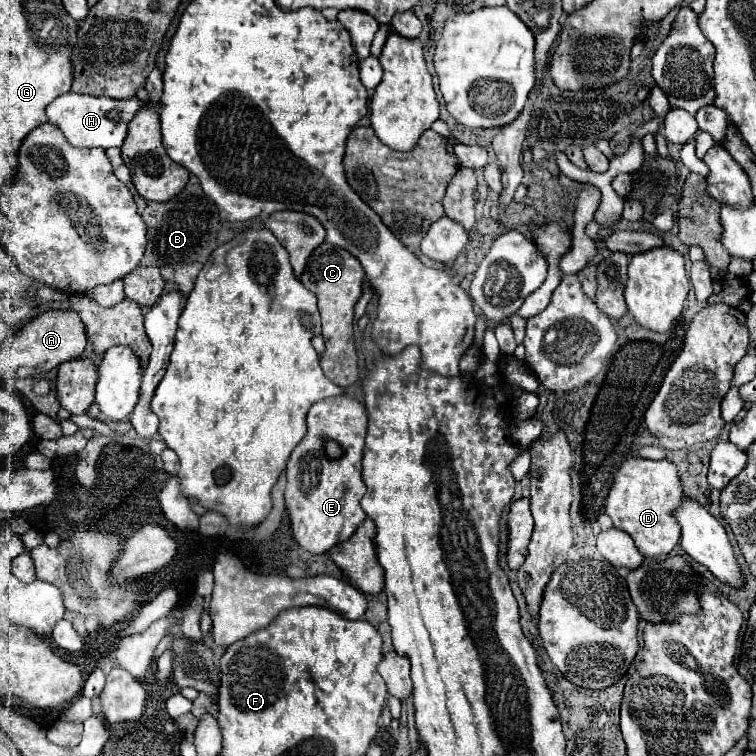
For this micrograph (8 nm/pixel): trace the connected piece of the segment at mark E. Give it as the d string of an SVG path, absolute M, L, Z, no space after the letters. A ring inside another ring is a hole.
M348 394L324 398L308 412L308 432L288 460L284 498L292 536L312 554L328 552L334 544L344 542L366 518L360 508L360 498L366 494L366 486L360 478L366 430L368 416L364 404ZM330 442L336 444L334 452L326 450Z

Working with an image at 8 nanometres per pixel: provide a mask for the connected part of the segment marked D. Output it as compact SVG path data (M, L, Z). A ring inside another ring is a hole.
M628 458L614 474L614 484L604 500L604 510L616 528L632 536L642 556L658 558L666 556L680 540L680 526L672 514L682 504L682 498L684 486L678 478L676 466L670 460ZM646 476L650 478L646 480Z

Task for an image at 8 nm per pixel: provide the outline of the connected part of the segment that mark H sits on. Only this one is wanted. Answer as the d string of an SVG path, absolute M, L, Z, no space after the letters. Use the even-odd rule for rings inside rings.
M154 68L146 80L146 90L150 94L150 100L140 100L140 98L128 98L128 100L116 100L116 98L106 98L106 96L90 96L90 94L76 94L76 92L66 92L58 96L52 104L48 104L46 114L48 120L58 126L68 142L78 148L110 148L110 146L122 146L126 138L126 130L134 114L138 114L140 108L144 106L156 106L160 104L162 96L162 78L160 70Z

